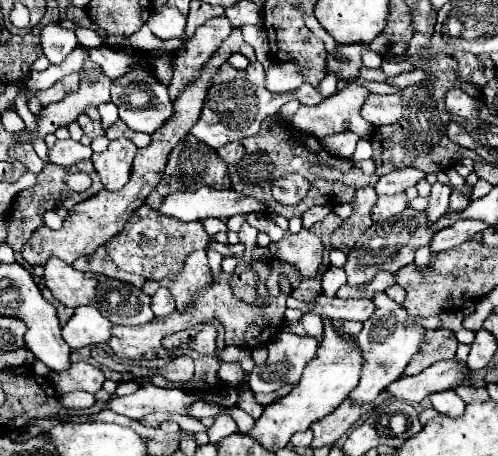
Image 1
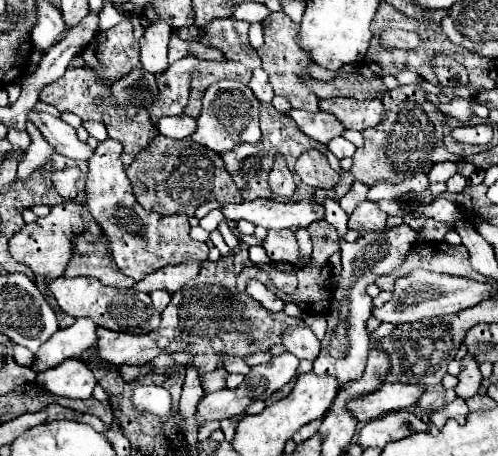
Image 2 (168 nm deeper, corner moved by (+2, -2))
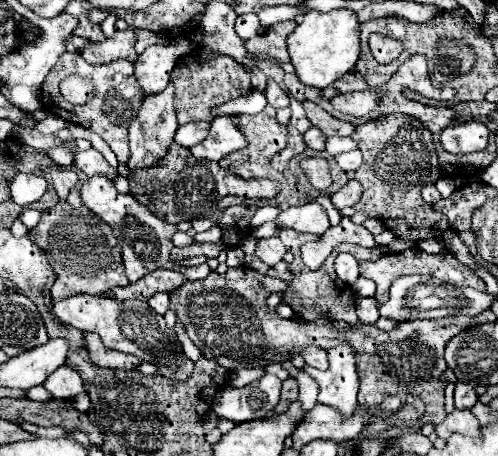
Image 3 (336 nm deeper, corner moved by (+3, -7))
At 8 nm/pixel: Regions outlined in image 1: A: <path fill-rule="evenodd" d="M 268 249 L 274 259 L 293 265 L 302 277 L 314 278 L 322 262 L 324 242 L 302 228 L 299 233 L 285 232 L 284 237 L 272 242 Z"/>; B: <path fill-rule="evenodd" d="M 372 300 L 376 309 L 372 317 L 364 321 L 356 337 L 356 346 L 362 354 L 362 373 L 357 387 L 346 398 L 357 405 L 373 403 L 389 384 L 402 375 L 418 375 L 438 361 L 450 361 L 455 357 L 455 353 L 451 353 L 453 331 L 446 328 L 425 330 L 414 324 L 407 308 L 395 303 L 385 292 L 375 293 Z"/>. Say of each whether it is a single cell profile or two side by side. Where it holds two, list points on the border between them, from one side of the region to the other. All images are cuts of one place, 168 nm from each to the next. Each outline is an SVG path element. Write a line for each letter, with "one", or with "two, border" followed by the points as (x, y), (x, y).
A: one
B: two, border (426, 330), (423, 334), (421, 345), (408, 361), (403, 374)

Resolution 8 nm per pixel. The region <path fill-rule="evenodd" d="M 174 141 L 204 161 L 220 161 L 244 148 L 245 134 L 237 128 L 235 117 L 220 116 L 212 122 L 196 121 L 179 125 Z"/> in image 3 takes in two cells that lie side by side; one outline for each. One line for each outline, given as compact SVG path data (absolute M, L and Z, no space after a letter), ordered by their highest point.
M220 116L212 120L206 139L189 150L194 158L218 162L244 148L245 143L245 134L237 128L235 117Z
M196 121L179 125L175 132L174 141L190 149L191 146L198 145L208 136L211 128L210 122Z

